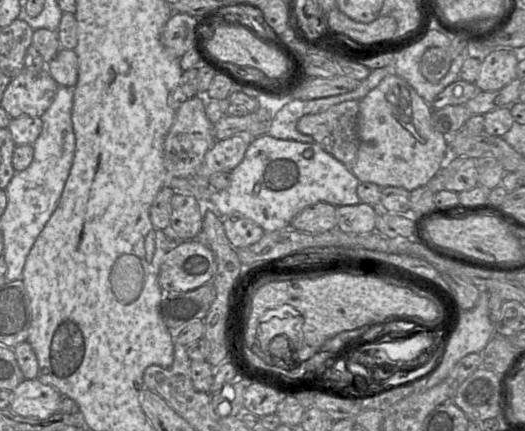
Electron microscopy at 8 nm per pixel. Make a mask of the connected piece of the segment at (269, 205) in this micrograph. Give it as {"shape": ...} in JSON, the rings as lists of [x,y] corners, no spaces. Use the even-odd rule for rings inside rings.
{"shape":[[[264,134],[252,139],[243,160],[231,174],[229,187],[221,191],[215,190],[207,179],[197,176],[181,178],[168,175],[164,187],[197,200],[210,200],[221,215],[242,215],[265,232],[290,227],[297,214],[319,202],[335,207],[361,203],[357,194],[358,178],[317,143],[282,140]]]}

